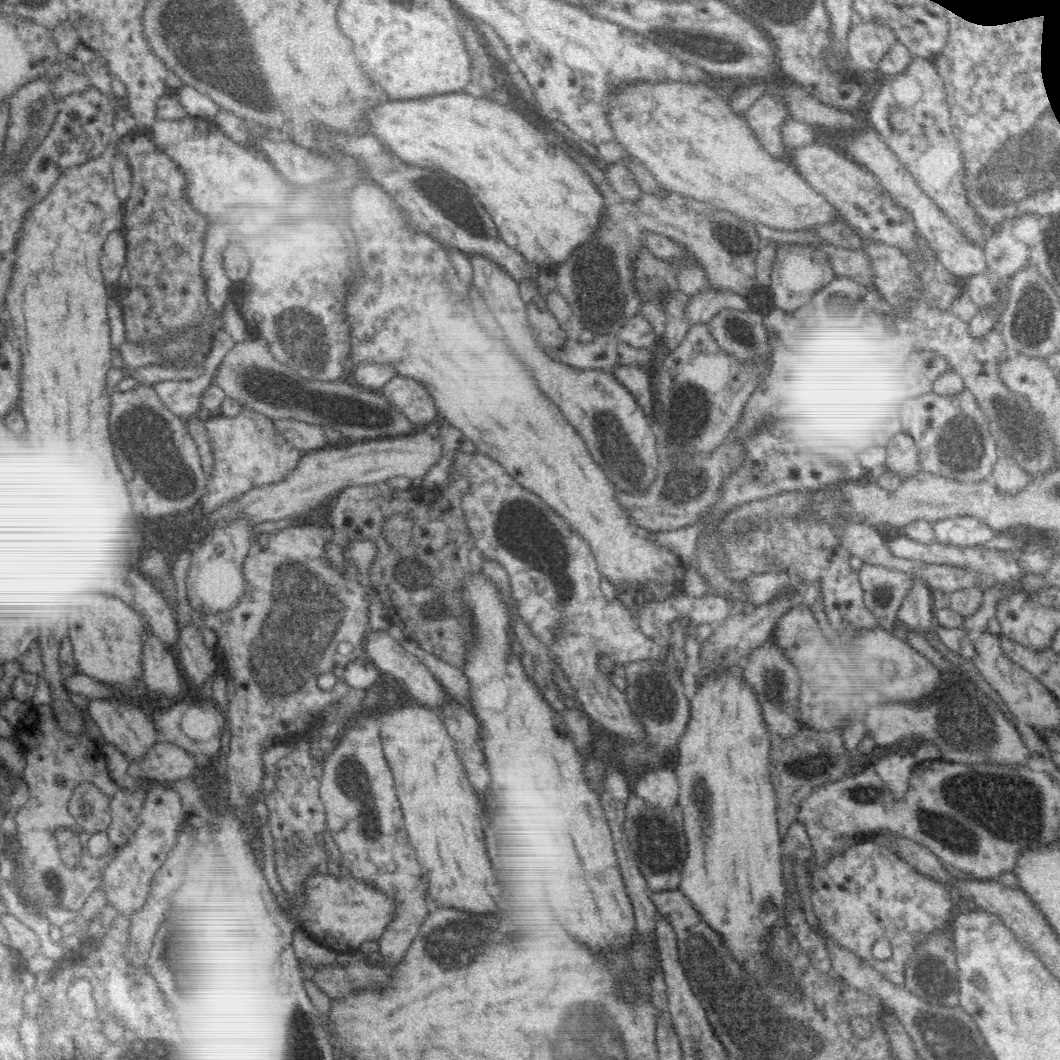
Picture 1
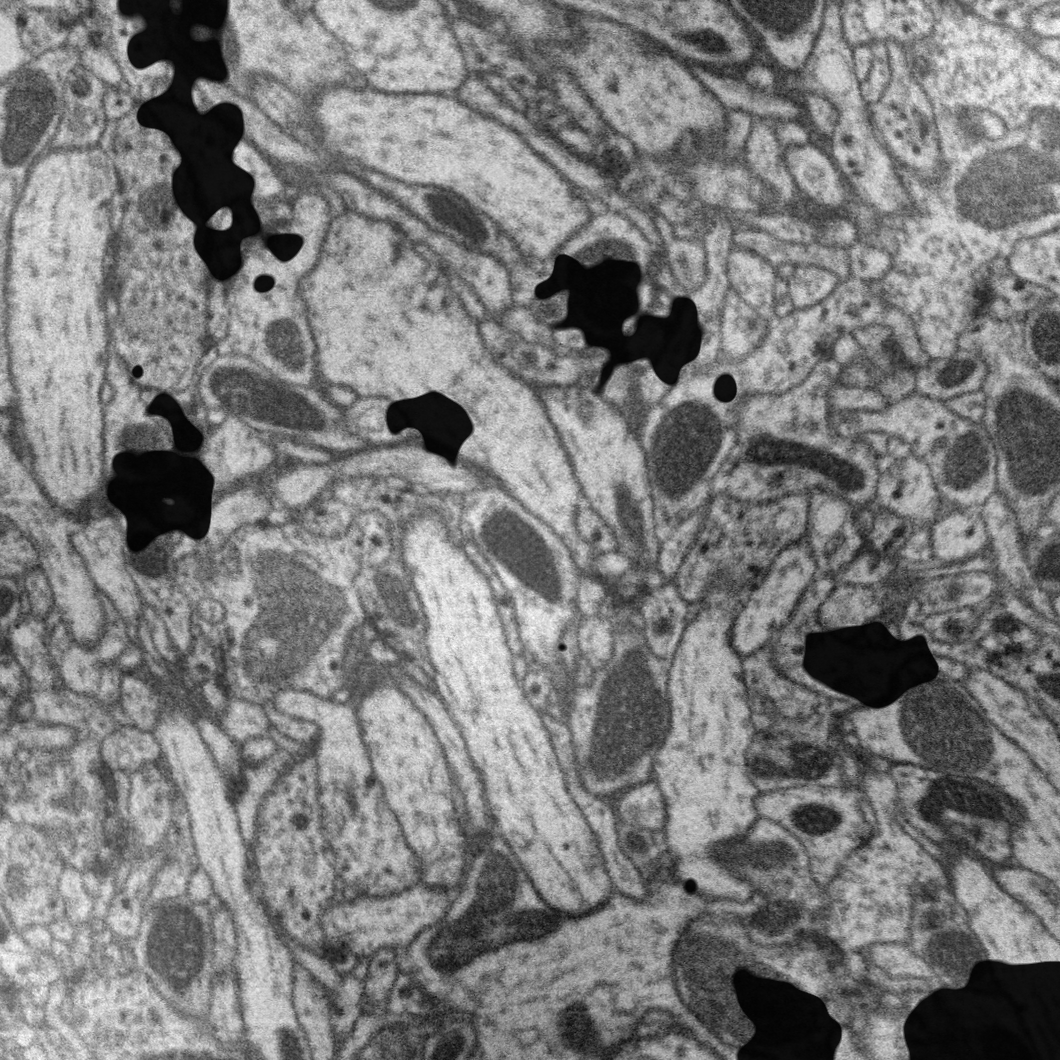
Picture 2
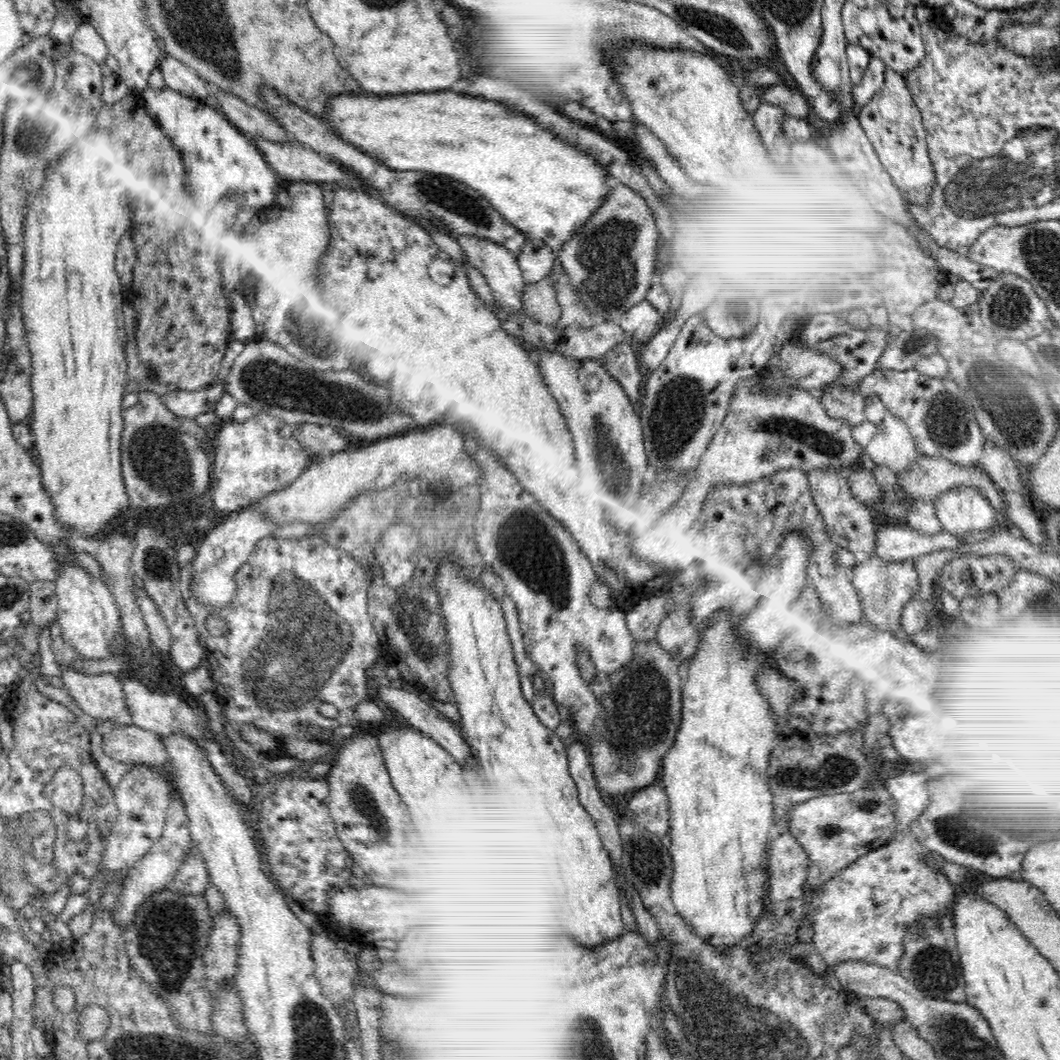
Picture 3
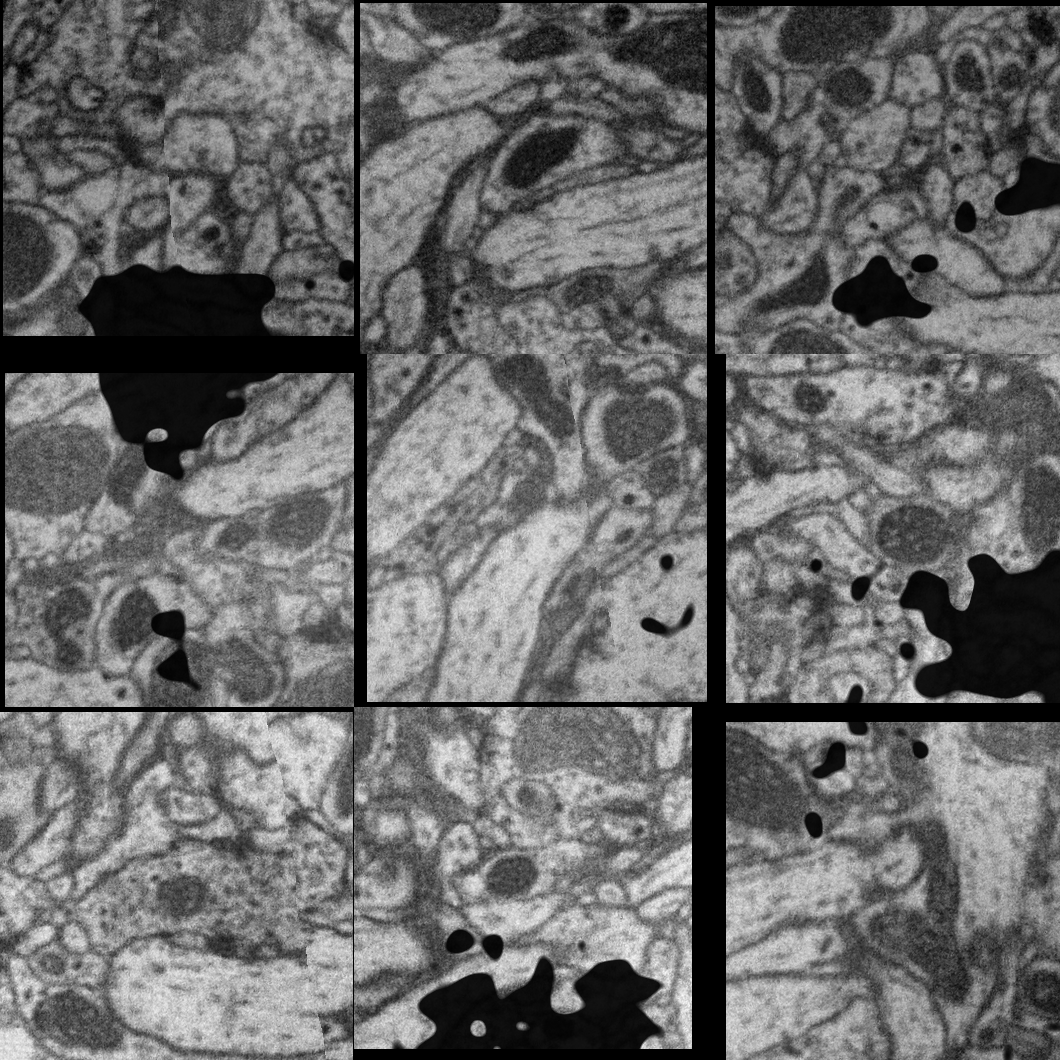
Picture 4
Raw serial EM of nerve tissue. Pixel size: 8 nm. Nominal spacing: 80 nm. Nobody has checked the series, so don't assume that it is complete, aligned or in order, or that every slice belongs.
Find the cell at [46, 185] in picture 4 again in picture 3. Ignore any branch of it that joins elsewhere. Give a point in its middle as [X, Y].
[889, 27]

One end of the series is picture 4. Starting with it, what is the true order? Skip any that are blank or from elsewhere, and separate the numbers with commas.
4, 2, 3, 1

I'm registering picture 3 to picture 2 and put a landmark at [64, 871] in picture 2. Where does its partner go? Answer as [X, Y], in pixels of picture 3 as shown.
[49, 856]

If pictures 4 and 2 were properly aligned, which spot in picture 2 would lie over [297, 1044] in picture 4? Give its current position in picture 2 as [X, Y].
[19, 346]

